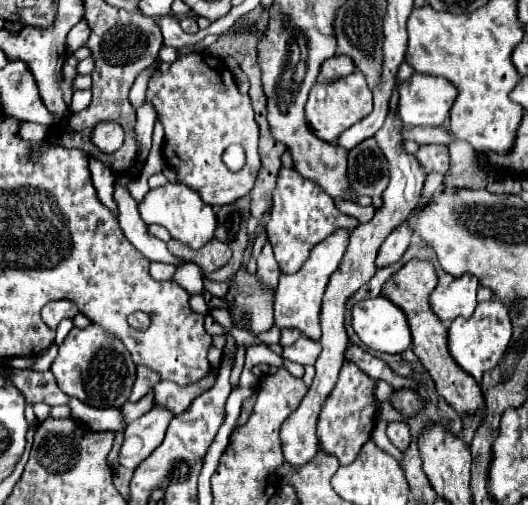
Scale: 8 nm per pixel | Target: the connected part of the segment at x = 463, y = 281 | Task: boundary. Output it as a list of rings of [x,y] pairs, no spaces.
[[[471,273],[453,279],[447,287],[437,285],[431,293],[431,309],[445,325],[451,325],[457,317],[469,317],[477,307],[477,287],[479,281]]]

